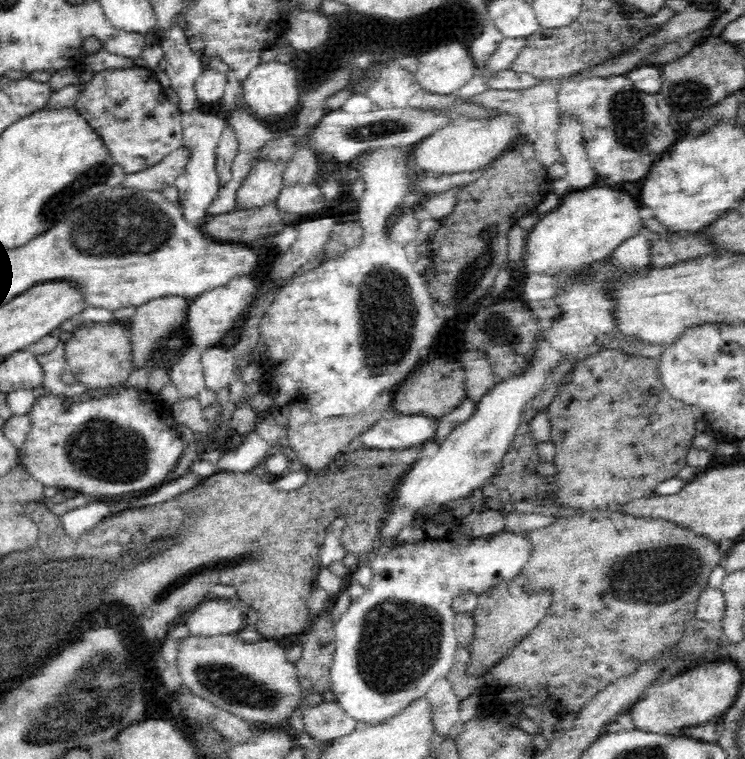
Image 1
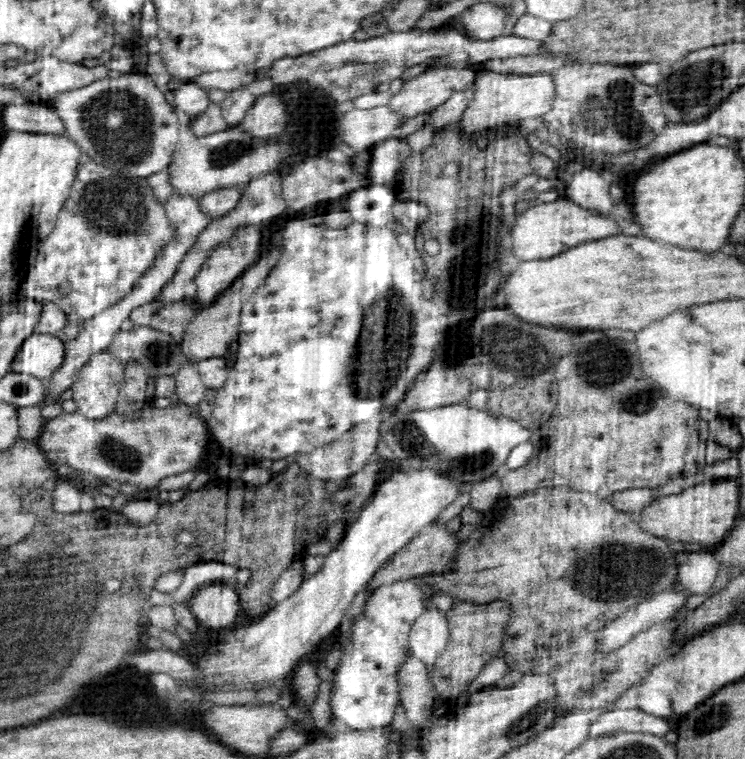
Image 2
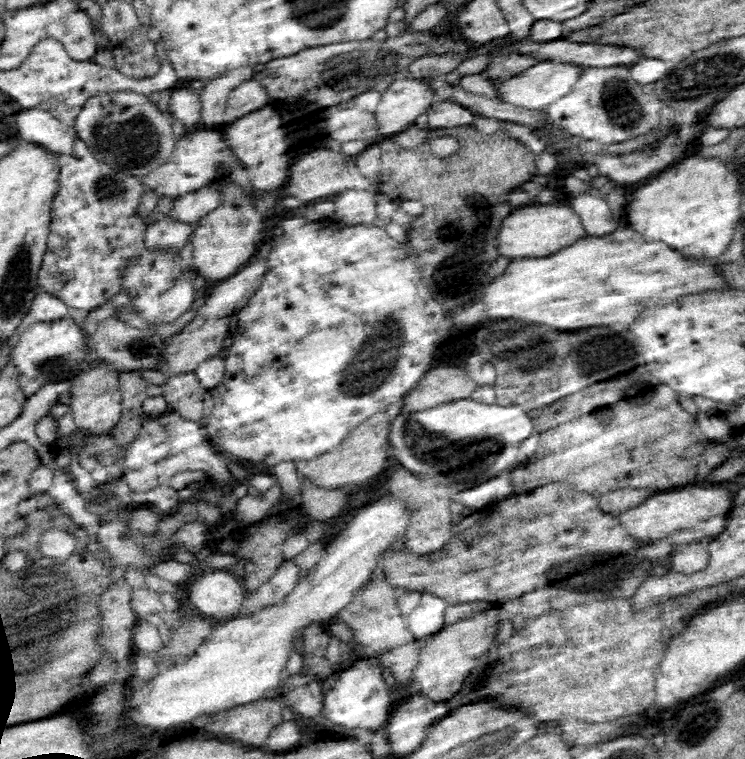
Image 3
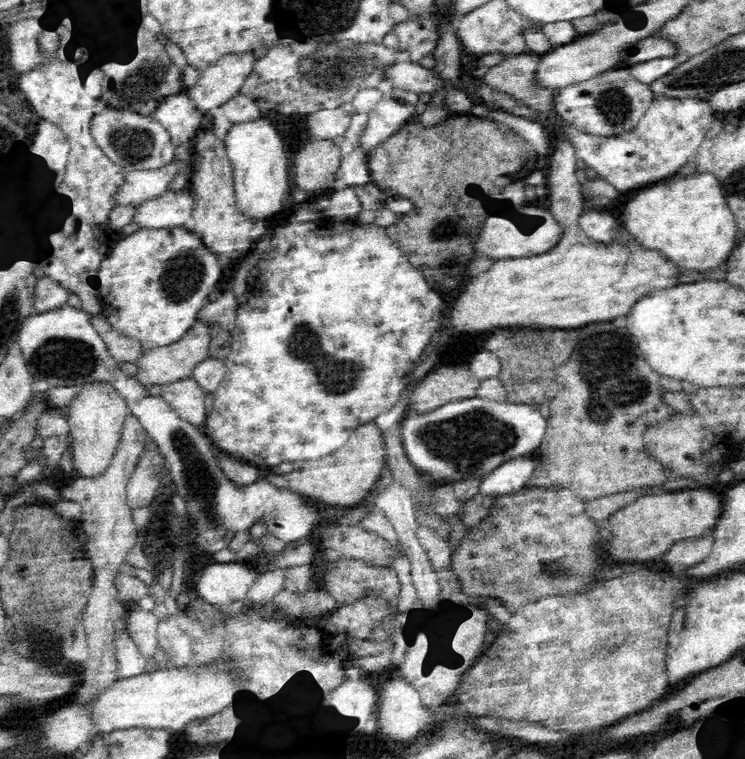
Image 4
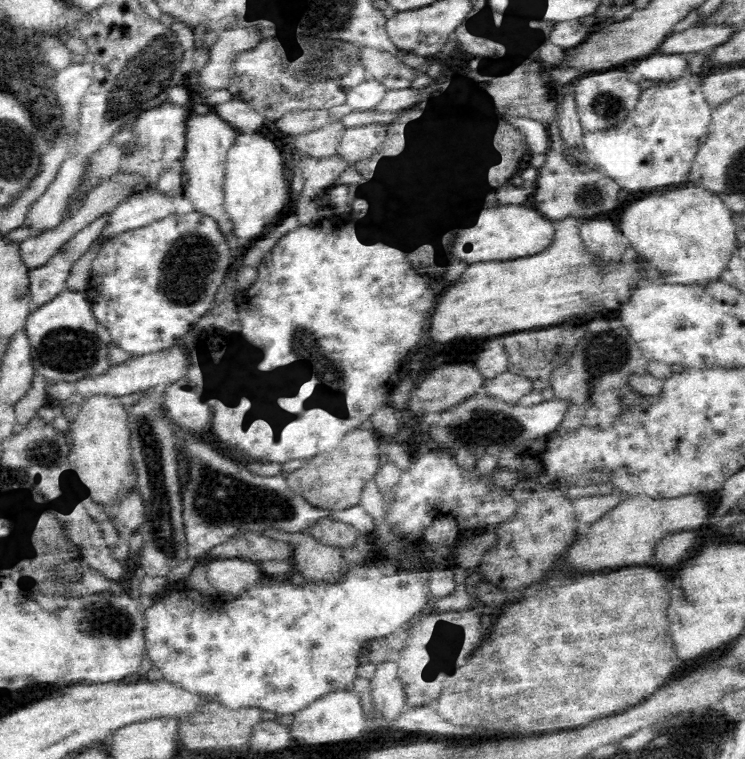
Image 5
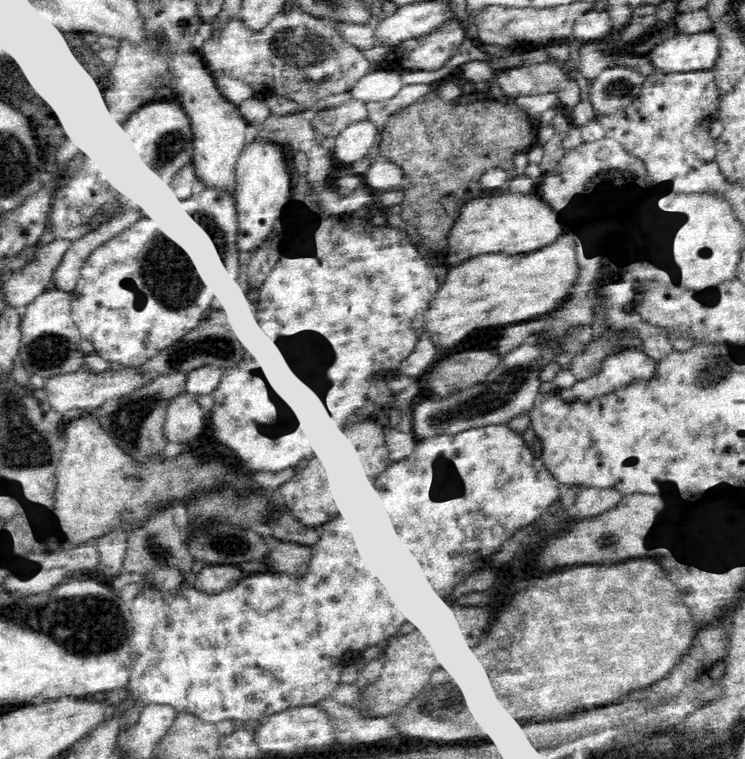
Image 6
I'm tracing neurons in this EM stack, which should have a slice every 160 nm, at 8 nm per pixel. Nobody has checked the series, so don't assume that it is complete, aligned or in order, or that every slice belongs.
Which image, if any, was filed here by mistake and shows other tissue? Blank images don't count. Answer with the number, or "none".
none

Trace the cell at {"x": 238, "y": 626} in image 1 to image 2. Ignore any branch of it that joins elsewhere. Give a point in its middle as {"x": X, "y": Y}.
{"x": 217, "y": 606}

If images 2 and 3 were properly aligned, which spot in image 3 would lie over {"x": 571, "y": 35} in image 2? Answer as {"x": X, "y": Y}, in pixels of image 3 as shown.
{"x": 571, "y": 35}

